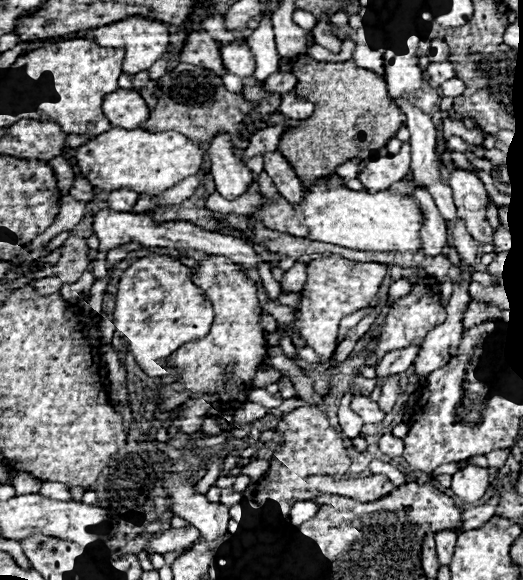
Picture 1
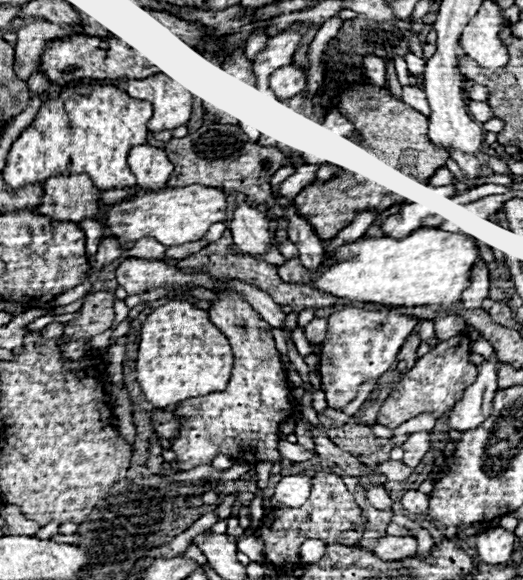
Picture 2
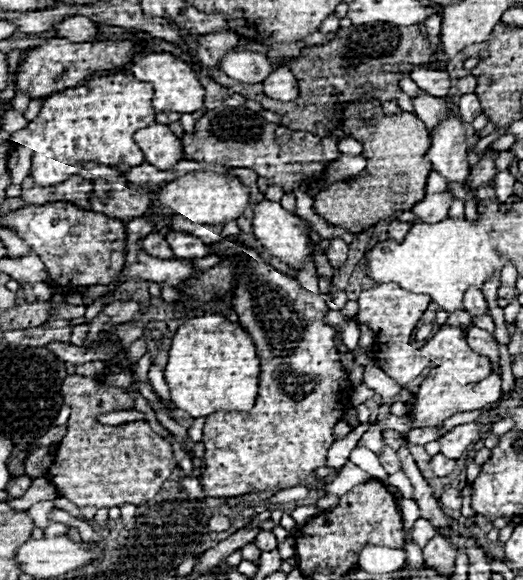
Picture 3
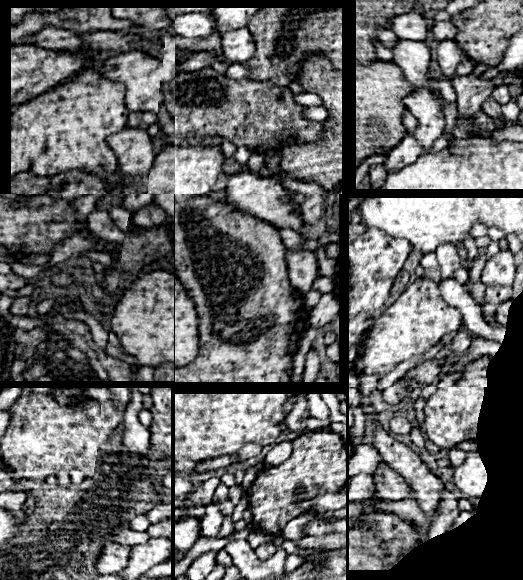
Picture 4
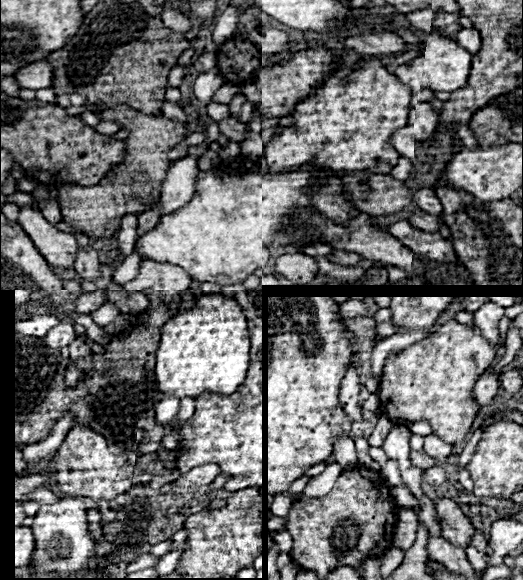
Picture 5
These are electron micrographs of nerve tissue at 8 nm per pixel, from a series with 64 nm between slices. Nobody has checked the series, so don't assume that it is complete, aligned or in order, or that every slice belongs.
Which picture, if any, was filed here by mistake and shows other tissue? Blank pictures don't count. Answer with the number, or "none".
none

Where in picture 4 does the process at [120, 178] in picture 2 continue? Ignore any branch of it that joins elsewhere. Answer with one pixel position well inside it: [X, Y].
[64, 130]

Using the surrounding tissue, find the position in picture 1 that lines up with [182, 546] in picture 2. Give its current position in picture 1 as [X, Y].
[176, 516]

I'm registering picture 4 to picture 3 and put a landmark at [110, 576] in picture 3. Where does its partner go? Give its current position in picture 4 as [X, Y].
[60, 545]

